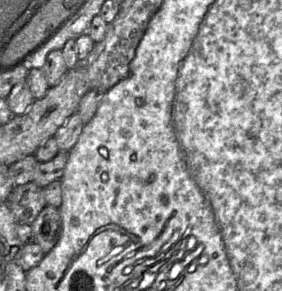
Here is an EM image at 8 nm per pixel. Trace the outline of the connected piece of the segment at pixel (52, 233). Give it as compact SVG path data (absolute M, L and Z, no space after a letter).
M46 205L31 223L35 243L47 254L55 246L62 232L62 217L59 208Z

